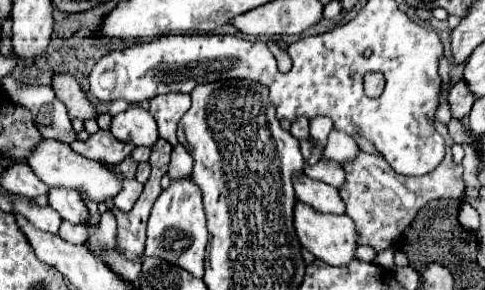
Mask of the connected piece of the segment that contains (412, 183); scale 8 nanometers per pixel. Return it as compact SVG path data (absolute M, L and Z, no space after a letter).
M440 123L440 135L446 141L446 157L428 175L422 177L402 177L396 175L390 165L386 165L380 153L358 153L352 161L344 163L346 179L340 187L340 197L346 203L346 215L354 221L358 233L358 245L368 245L376 251L384 251L396 245L404 229L412 223L416 213L430 201L436 199L462 199L464 197L464 181L462 181L462 165L452 161L452 137L448 135L446 125Z

